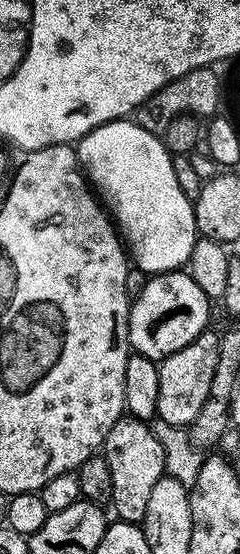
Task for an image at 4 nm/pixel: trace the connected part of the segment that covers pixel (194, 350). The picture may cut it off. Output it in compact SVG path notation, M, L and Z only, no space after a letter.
M213 330L201 332L188 346L168 354L158 364L160 374L160 398L158 399L157 419L168 422L177 428L189 429L190 424L200 414L200 406L210 396L212 377L216 375L216 358L220 354L219 333Z

